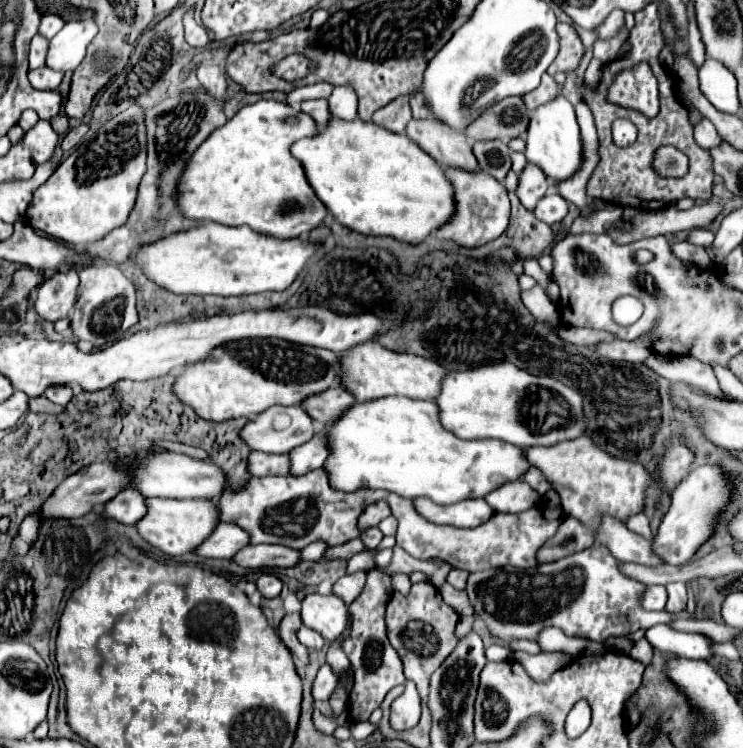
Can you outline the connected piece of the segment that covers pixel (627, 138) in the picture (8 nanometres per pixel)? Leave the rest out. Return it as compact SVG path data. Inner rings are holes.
M616 119L612 124L612 138L615 145L626 147L637 139L637 128L629 119Z

